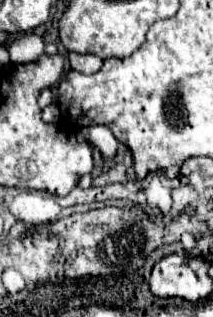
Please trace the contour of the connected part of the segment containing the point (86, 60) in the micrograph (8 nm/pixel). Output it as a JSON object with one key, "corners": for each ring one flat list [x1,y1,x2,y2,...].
{"corners":[[70,52,68,54,70,66,72,70,78,70,82,74,94,74,102,68,102,60,94,54,78,54,78,52]]}

